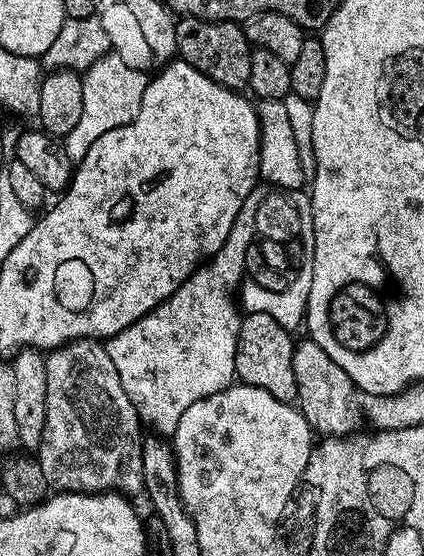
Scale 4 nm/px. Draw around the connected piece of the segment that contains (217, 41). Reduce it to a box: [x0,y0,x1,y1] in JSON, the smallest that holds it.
[176,16,254,91]

